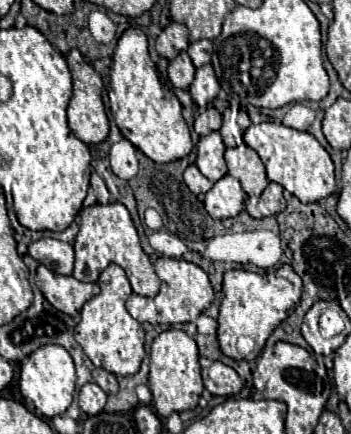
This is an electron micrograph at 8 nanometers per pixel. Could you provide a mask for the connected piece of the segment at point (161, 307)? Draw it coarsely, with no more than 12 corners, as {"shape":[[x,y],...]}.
{"shape":[[158,258],[154,298],[132,294],[138,322],[194,322],[214,300],[206,272]]}

